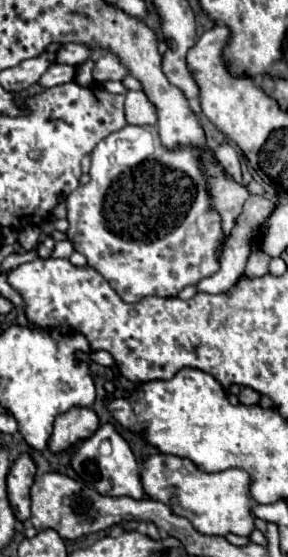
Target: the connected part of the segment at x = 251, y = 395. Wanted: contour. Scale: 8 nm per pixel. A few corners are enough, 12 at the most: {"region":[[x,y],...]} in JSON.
{"region":[[241,387],[239,401],[243,405],[257,405],[261,395],[251,387]]}

